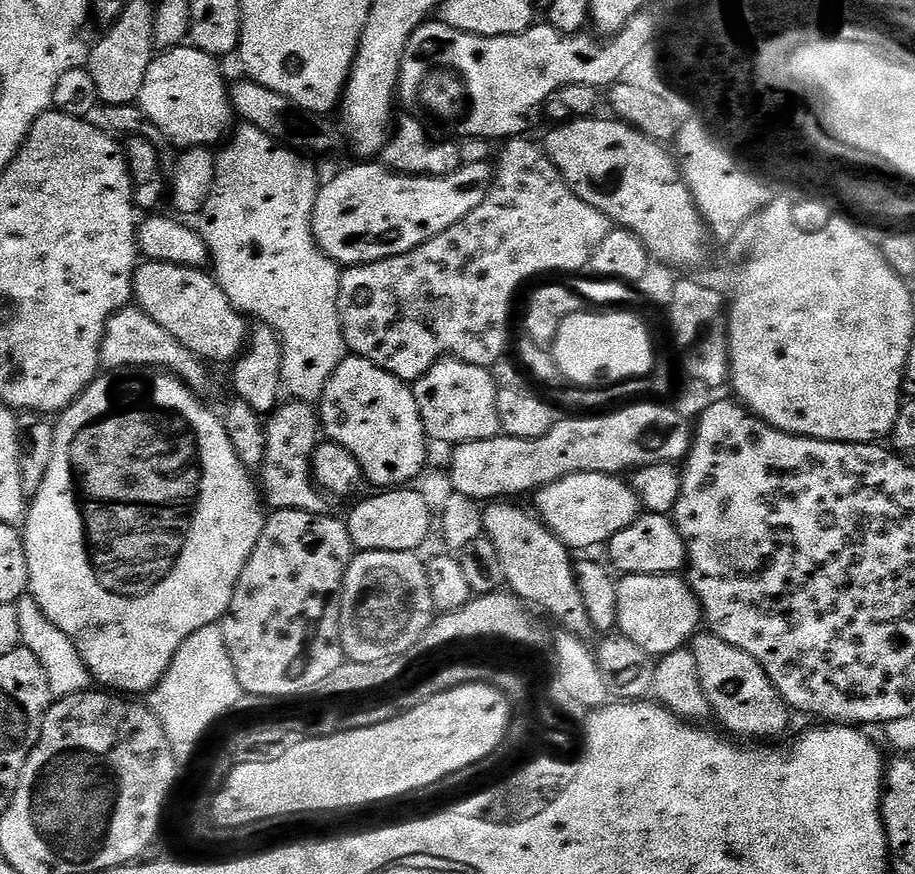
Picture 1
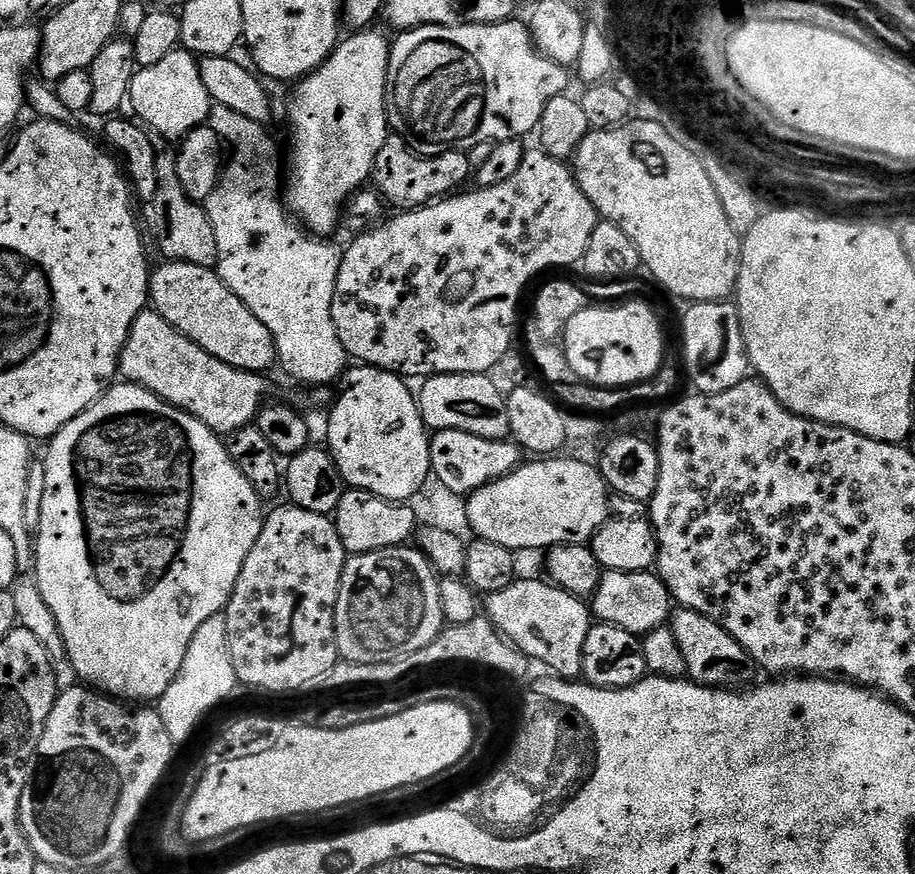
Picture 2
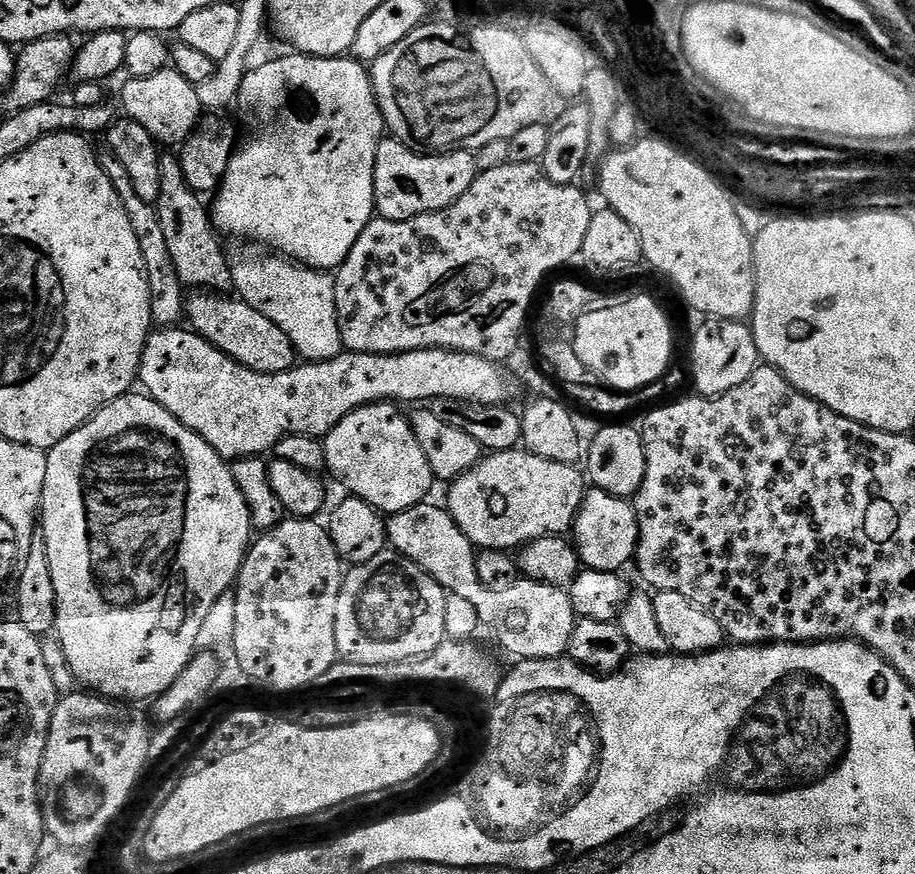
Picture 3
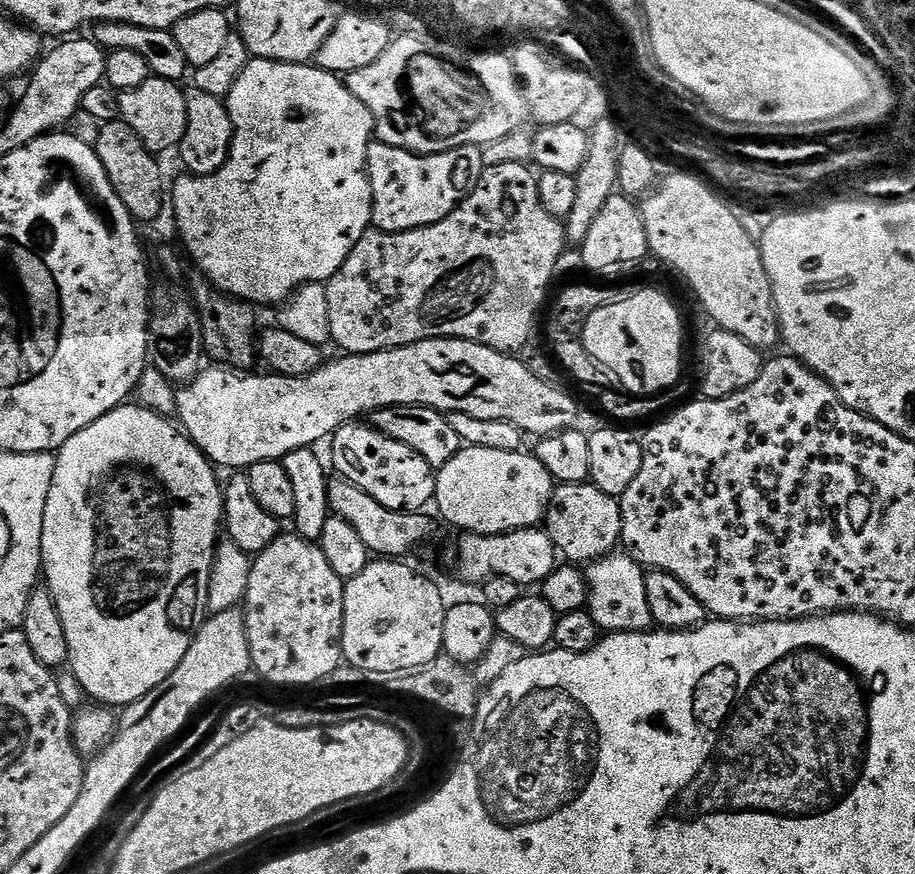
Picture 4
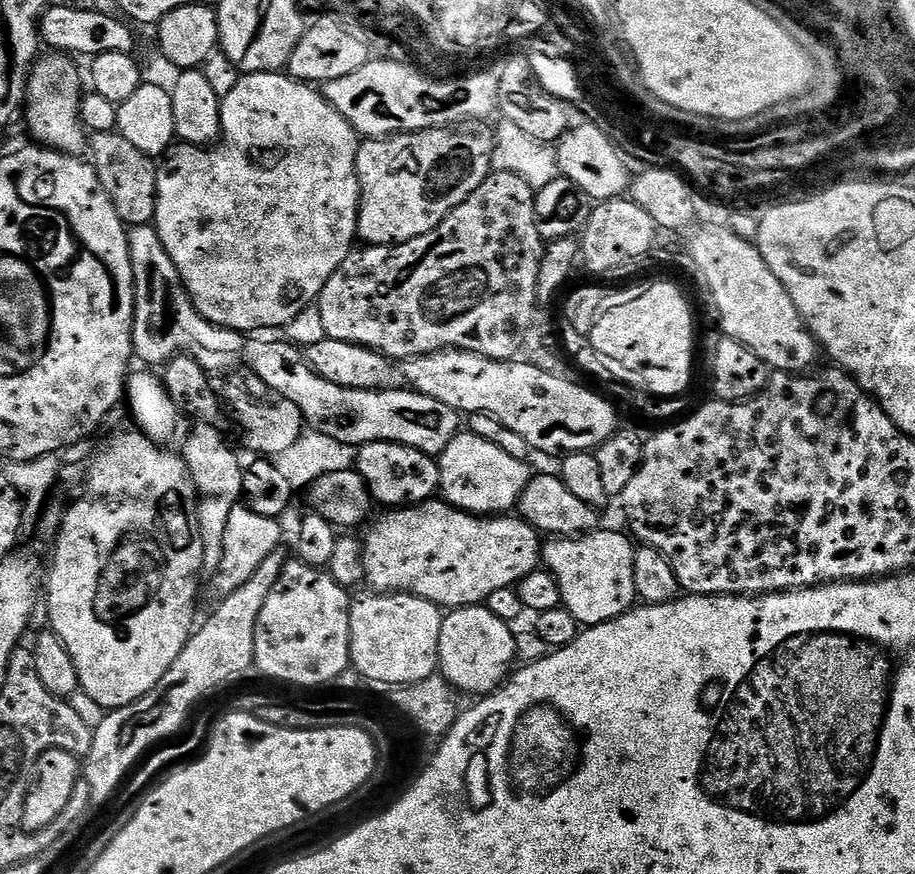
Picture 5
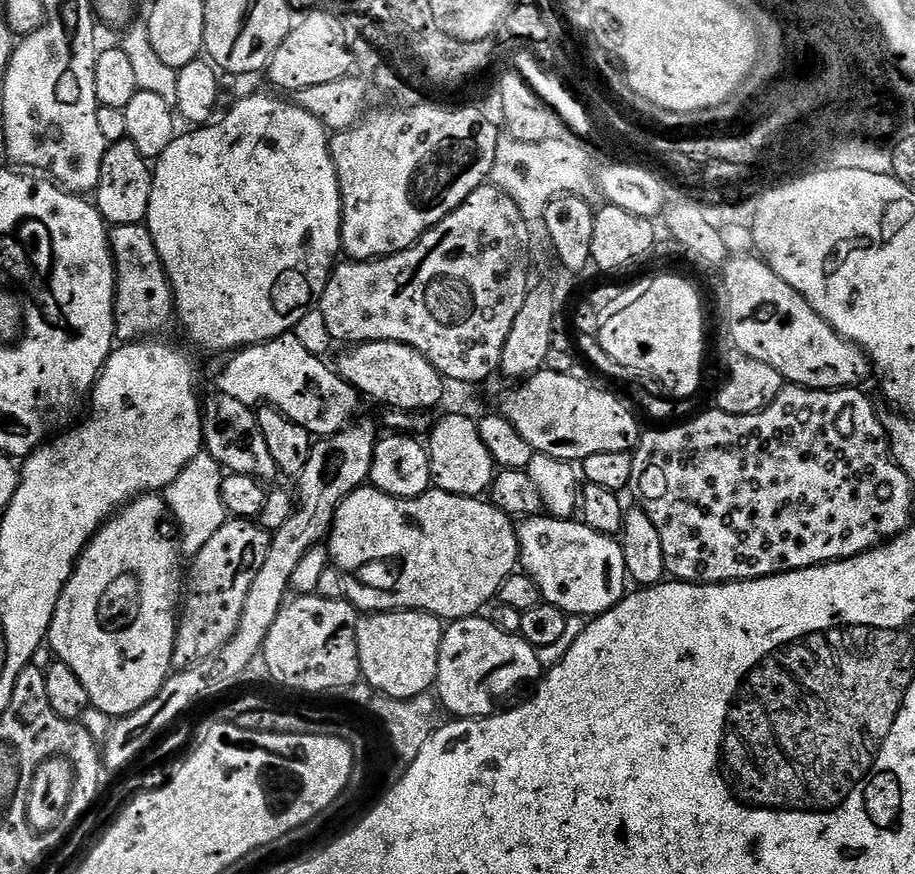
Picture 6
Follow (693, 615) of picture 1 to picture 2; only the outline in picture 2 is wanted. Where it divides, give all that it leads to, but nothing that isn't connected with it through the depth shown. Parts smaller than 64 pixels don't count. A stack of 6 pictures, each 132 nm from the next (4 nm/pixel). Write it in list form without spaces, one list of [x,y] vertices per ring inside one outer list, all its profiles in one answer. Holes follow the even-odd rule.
[[[605,571],[598,582],[598,590],[590,598],[590,612],[601,624],[622,626],[630,634],[641,638],[656,628],[665,627],[674,611],[674,601],[668,588],[655,571]]]

